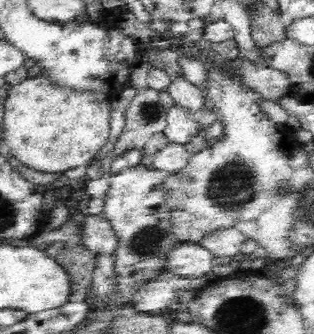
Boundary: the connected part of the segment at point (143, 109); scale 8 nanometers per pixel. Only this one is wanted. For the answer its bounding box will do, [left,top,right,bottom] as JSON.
[85,89,167,180]

